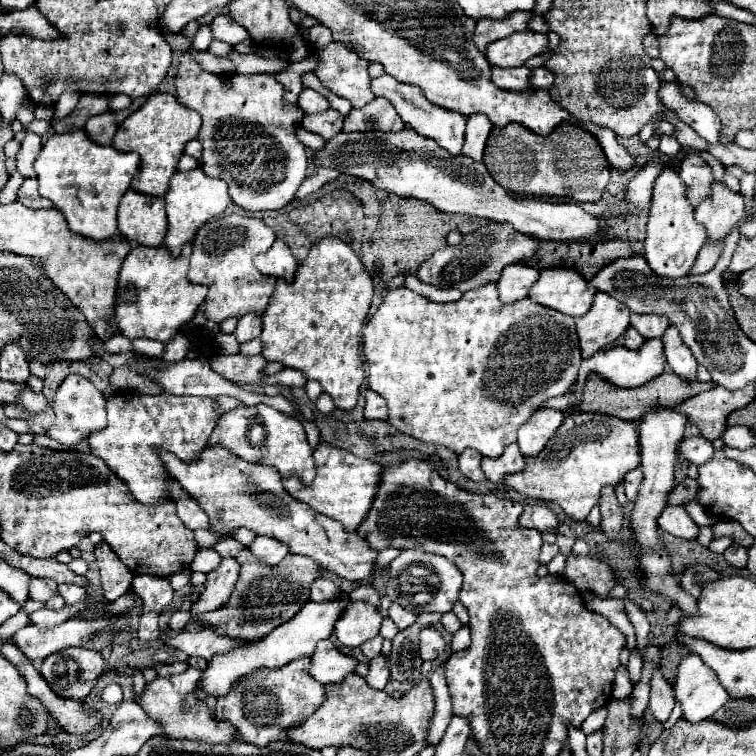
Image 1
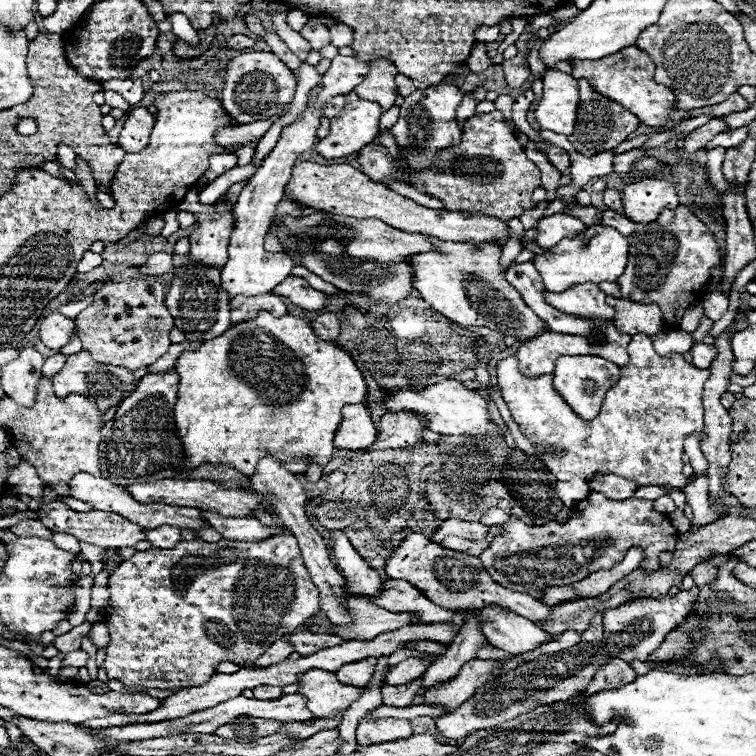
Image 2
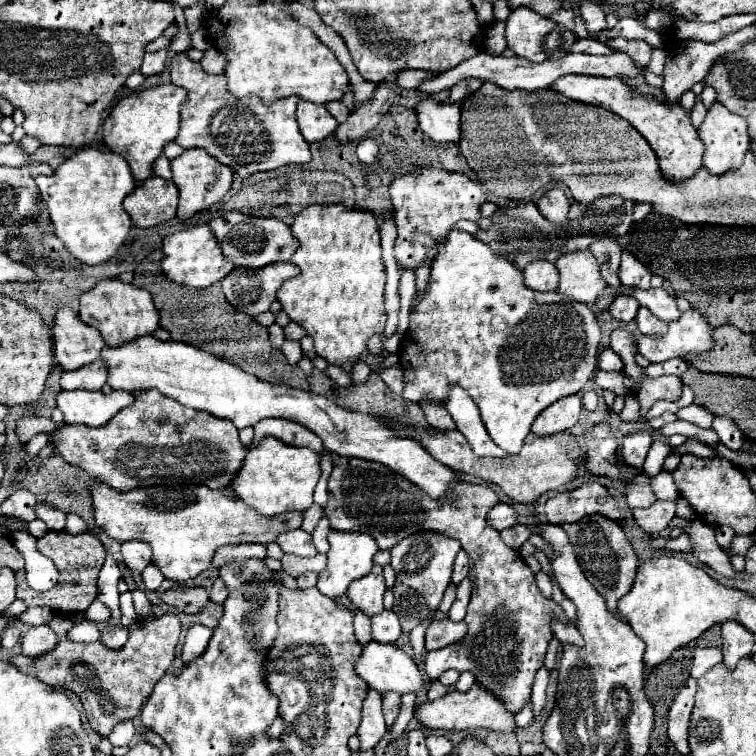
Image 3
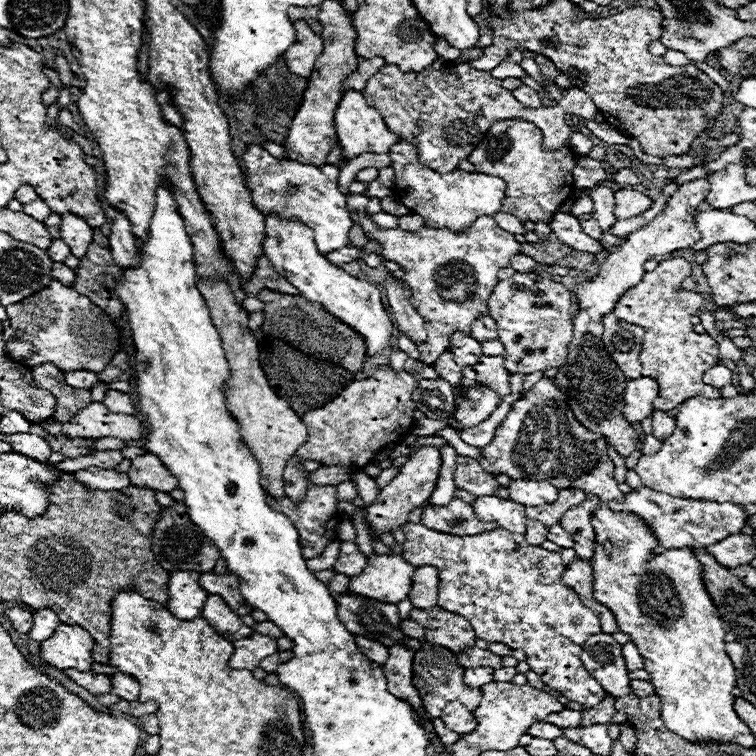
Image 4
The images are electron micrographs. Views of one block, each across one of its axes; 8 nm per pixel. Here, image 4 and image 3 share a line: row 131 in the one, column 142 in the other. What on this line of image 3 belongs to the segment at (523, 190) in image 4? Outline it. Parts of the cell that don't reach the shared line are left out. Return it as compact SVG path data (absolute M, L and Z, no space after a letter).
M96 484L96 488L92 490L92 500L94 500L94 516L96 516L98 528L102 528L108 536L116 538L118 542L132 540L132 538L148 542L154 552L152 562L162 570L166 578L176 582L186 582L188 578L196 578L200 572L204 572L212 564L212 558L218 548L236 546L244 542L264 542L264 544L276 542L278 534L290 528L300 528L302 516L304 516L298 510L288 510L278 516L262 516L256 510L250 510L250 506L242 504L230 488L212 490L208 486L188 486L188 484L148 486L126 494L118 494L116 490Z

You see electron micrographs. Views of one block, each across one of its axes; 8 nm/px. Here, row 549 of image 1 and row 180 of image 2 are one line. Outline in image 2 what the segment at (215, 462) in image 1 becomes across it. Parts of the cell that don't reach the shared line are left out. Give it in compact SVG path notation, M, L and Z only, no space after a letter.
M300 162L292 168L292 178L286 184L286 196L298 204L324 210L324 212L342 212L342 216L354 218L378 218L386 224L406 230L410 234L430 234L440 240L474 240L482 242L498 242L500 246L508 240L510 228L502 224L502 220L490 220L490 216L478 216L468 212L450 212L450 210L432 210L416 204L414 200L396 194L384 184L372 182L366 174L352 168L350 164L316 164L316 162Z

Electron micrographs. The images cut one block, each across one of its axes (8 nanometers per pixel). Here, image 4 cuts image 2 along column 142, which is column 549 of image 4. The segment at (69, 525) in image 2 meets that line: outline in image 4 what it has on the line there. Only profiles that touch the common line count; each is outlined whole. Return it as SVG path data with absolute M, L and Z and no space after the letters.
M554 524L554 528L548 528L550 532L548 532L548 540L550 542L554 542L554 544L558 544L560 548L574 548L574 540L570 538L570 534L560 526L560 524Z

